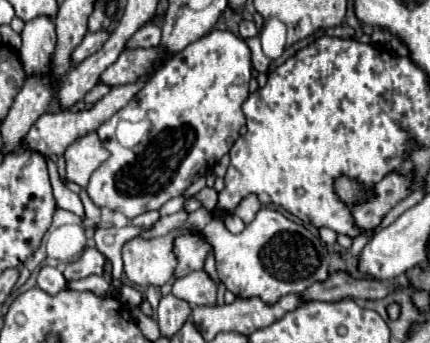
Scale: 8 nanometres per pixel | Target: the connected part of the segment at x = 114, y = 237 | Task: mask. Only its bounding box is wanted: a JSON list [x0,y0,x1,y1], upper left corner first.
[94,226,148,280]

